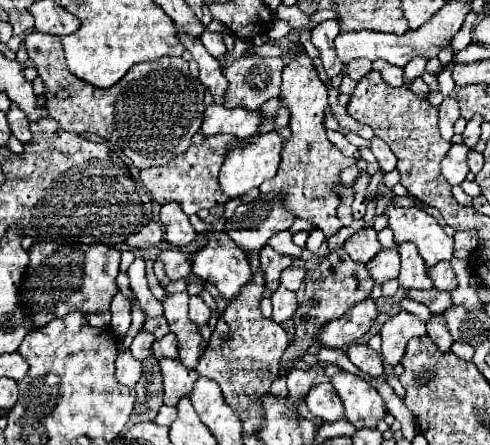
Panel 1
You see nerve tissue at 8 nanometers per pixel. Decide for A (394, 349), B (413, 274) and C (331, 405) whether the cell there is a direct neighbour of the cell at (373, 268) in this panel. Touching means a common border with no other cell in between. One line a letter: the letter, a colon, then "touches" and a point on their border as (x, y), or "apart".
A: apart
B: touches (400, 261)
C: apart

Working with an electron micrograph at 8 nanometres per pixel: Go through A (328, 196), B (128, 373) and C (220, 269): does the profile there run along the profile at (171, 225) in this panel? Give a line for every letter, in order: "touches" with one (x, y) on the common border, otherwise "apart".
A: apart
B: apart
C: touches (192, 225)

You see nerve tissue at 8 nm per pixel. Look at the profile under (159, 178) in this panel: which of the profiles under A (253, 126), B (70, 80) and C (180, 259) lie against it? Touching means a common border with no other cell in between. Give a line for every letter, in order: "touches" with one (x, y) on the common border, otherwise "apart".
A: touches (222, 133)
B: touches (168, 161)
C: apart

